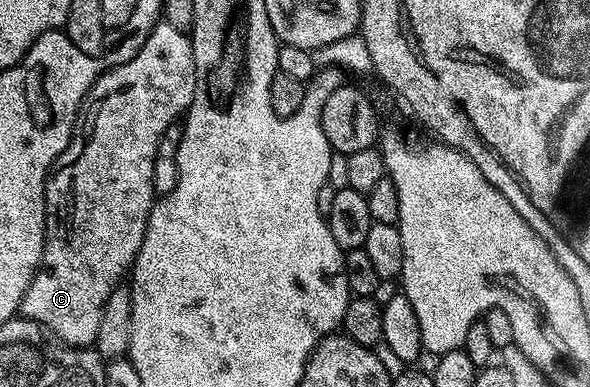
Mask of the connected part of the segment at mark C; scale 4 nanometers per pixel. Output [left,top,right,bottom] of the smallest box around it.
[19,20,196,348]

